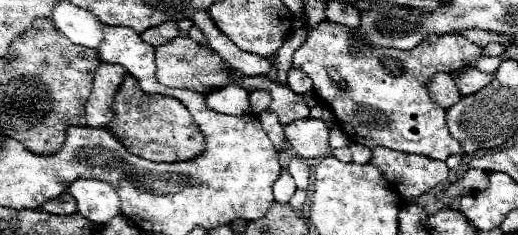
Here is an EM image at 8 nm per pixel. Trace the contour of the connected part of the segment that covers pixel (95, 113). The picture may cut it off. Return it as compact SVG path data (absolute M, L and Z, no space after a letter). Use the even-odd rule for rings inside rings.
M109 62L99 64L99 68L95 72L91 96L85 104L87 126L105 128L115 120L111 106L113 106L113 100L115 100L115 94L117 94L117 88L119 88L123 76L125 76L123 66L109 64Z

